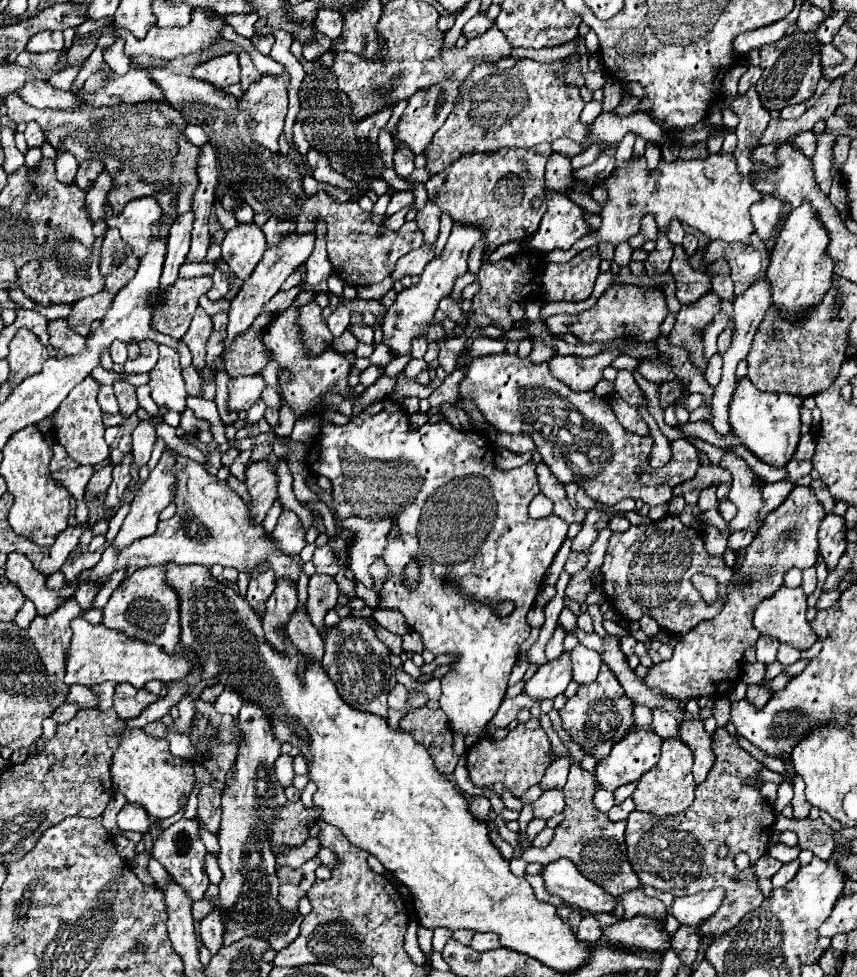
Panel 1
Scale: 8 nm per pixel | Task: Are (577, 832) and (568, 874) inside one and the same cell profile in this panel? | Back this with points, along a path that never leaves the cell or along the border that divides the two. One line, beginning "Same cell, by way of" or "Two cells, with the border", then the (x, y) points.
Two cells, with the border (544, 867), (561, 858), (568, 858), (585, 878), (596, 882), (601, 888), (605, 888), (607, 892), (617, 897)

